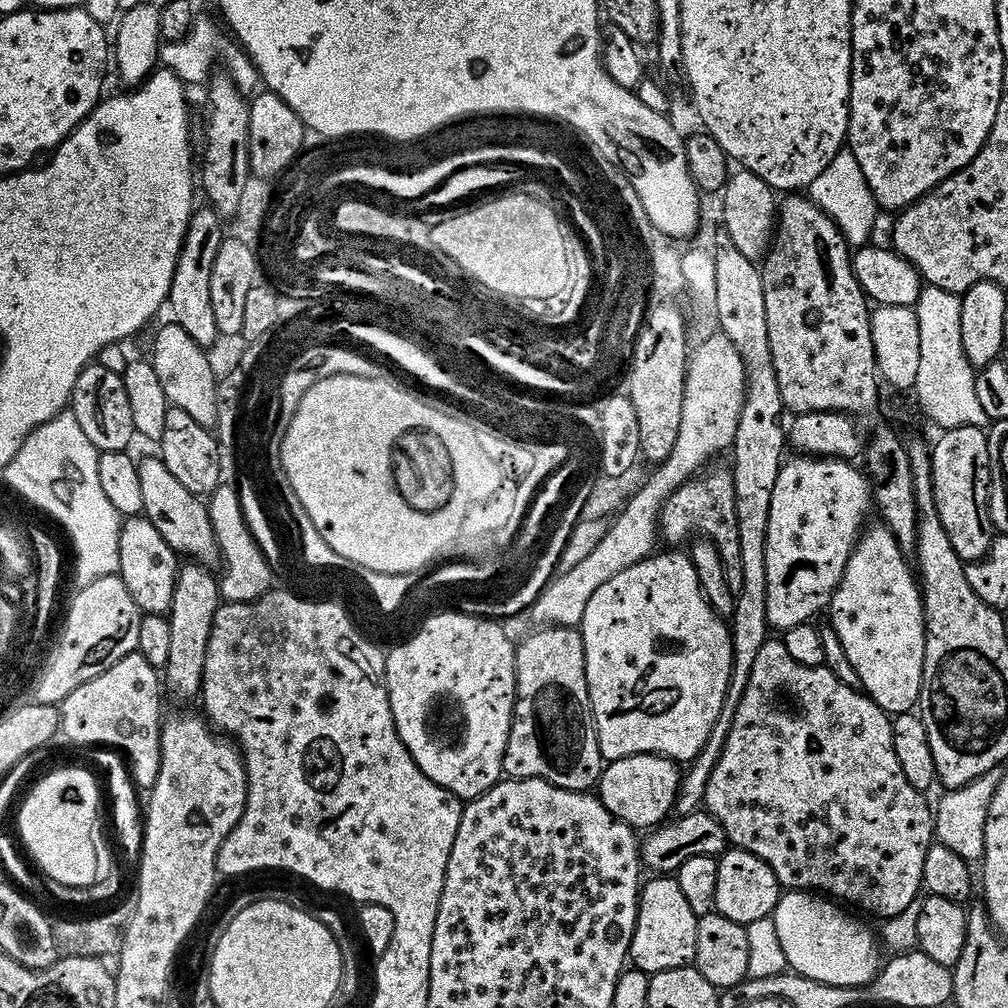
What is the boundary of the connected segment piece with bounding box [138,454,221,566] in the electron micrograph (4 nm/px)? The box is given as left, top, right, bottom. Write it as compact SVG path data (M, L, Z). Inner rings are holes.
M152 454L138 463L138 479L142 489L142 515L150 522L154 522L158 534L166 538L166 542L181 557L205 566L221 559L220 547L216 545L216 535L212 529L212 519L208 513L207 503L201 497L195 496L170 470L166 470L166 462L162 462L159 455Z

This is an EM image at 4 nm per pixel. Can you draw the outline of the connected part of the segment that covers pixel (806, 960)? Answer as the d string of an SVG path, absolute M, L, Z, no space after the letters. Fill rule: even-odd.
M788 890L781 895L771 917L791 971L835 988L871 985L882 967L882 955L876 949L871 930L862 921L855 920L851 911L843 910L848 911L815 892Z

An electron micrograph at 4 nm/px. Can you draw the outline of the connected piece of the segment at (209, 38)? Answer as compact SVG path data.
M197 13L193 17L191 29L184 38L165 41L160 47L158 58L163 67L169 68L185 85L192 86L200 83L203 85L211 79L215 71L214 64L220 56L224 57L226 74L238 86L239 92L245 96L253 95L260 84L259 72L247 53L232 41L226 32L224 34L206 14Z

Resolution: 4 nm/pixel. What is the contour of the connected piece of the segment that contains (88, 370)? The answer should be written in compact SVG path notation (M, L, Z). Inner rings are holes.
M98 362L85 366L78 376L72 391L70 411L74 418L78 418L78 426L82 426L86 438L90 438L99 453L125 451L132 436L137 435L134 418L130 415L130 398L126 398L123 375L114 370L106 370L106 366Z

